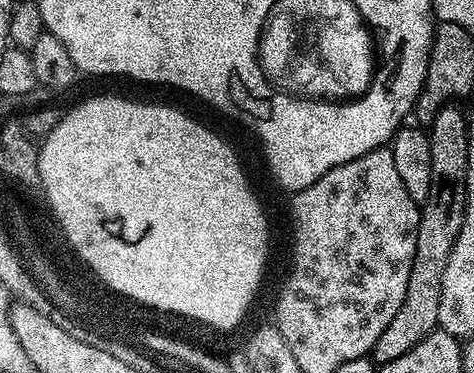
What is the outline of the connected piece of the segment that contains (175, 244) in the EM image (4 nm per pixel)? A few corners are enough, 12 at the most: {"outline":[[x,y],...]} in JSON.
{"outline":[[104,94],[38,155],[112,286],[245,321],[268,218],[196,118]]}

